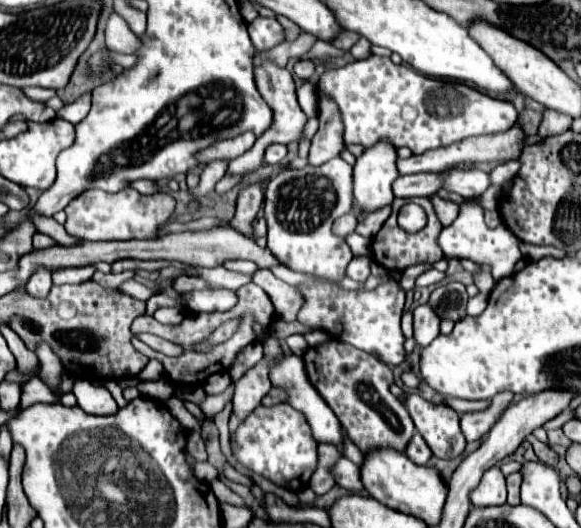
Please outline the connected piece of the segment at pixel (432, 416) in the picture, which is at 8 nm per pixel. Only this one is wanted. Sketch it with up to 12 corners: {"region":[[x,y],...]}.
{"region":[[412,393],[406,409],[436,457],[456,459],[460,415]]}

